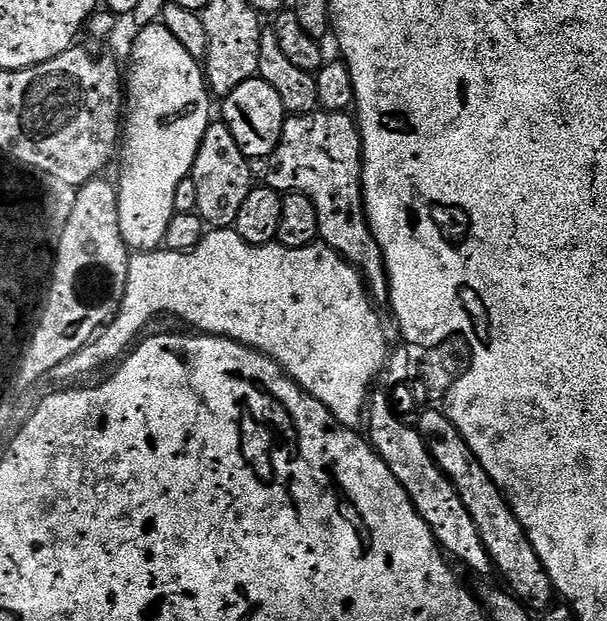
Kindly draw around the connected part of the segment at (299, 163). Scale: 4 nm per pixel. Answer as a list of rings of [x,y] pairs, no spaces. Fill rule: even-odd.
[[[317,110],[289,115],[284,121],[282,138],[272,155],[267,157],[267,164],[267,187],[274,188],[281,194],[297,192],[310,198],[310,202],[314,202],[314,210],[318,210],[319,239],[359,270],[367,283],[369,293],[388,292],[388,274],[384,271],[382,250],[370,230],[368,215],[364,213],[364,189],[360,183],[362,149],[357,121],[348,112]]]

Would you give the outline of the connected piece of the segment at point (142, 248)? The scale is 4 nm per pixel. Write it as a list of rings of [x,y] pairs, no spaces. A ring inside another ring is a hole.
[[[161,23],[143,26],[136,33],[124,74],[126,99],[122,109],[122,147],[118,152],[120,181],[114,184],[120,239],[133,253],[155,252],[163,245],[166,226],[170,226],[170,218],[177,213],[178,182],[189,179],[200,142],[214,120],[214,100],[201,63]]]

